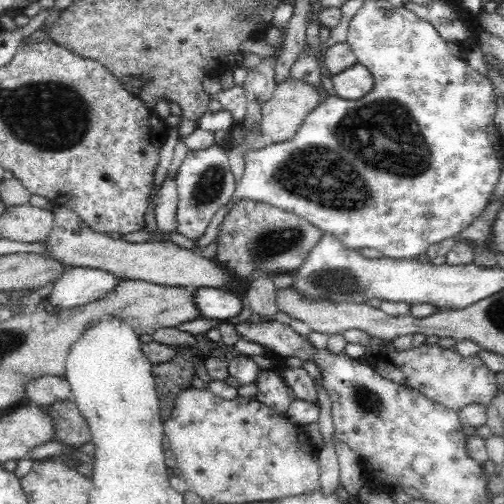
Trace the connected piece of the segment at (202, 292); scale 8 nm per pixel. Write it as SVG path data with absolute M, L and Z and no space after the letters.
M196 287L191 292L198 314L203 318L224 322L238 316L244 305L240 293L224 288Z

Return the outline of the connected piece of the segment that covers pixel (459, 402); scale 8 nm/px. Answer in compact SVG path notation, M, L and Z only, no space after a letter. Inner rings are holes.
M388 344L382 346L382 358L376 360L376 373L380 376L409 386L417 392L454 411L459 411L467 404L487 405L496 396L496 373L484 365L477 355L462 358L456 350L442 350L440 346L418 346L408 352L394 352ZM386 360L386 362L382 362ZM398 368L402 374L384 374Z

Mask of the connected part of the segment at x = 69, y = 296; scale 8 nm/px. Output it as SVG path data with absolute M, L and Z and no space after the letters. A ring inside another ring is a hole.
M70 267L53 284L51 294L46 297L53 306L72 308L82 306L115 289L124 278L113 272L106 272L98 268Z

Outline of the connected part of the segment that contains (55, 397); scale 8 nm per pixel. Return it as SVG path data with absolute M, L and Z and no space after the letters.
M39 376L26 385L26 392L32 404L44 407L72 398L69 382L64 376Z

